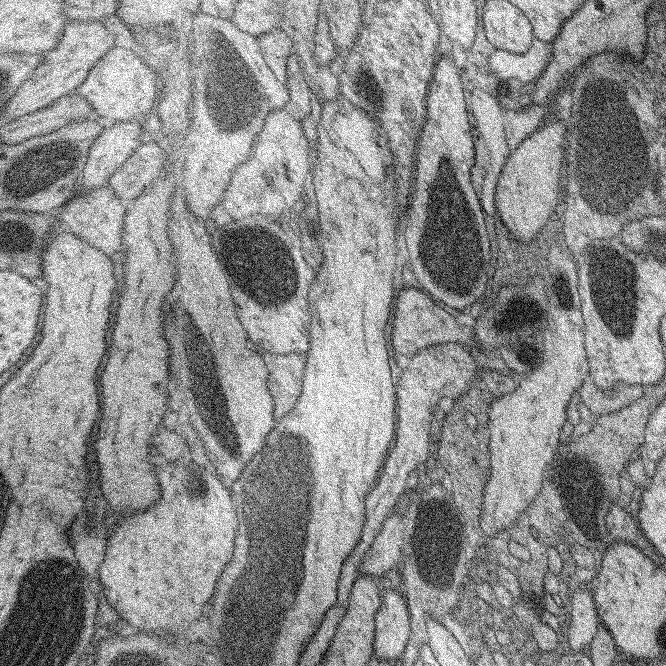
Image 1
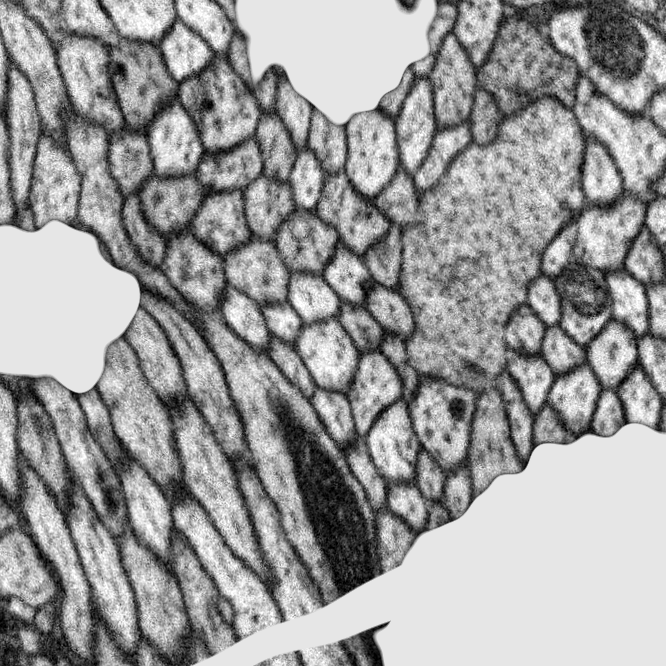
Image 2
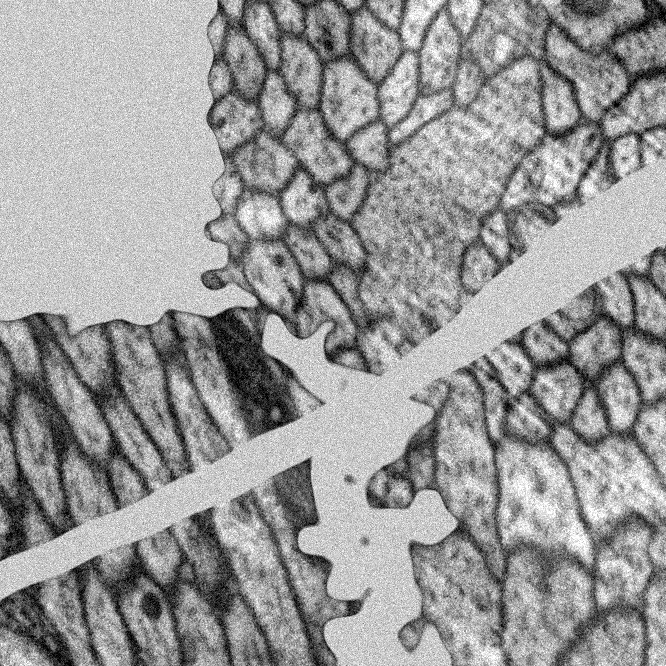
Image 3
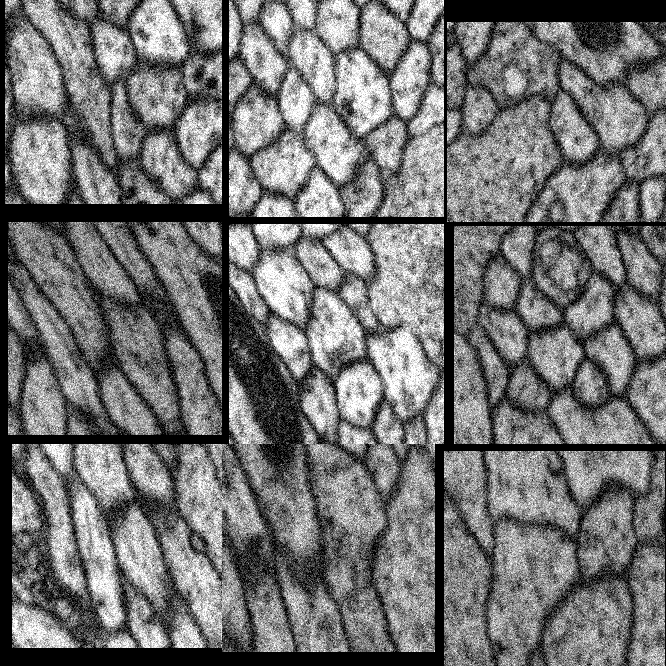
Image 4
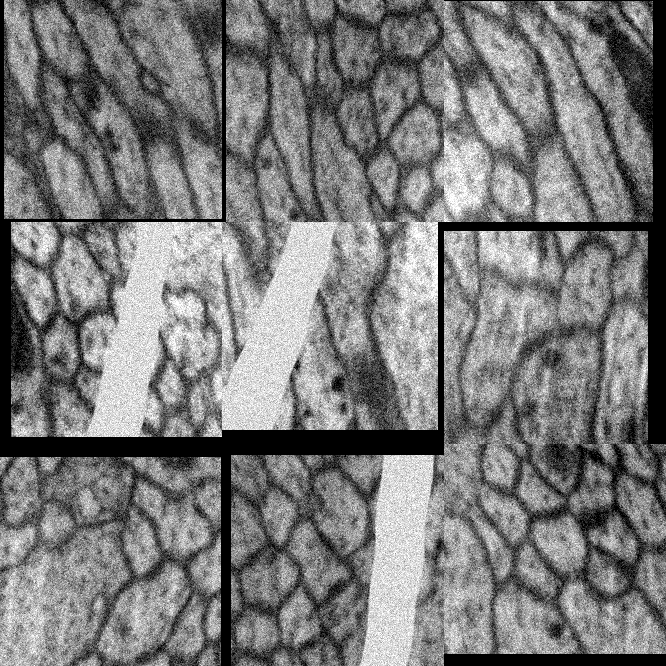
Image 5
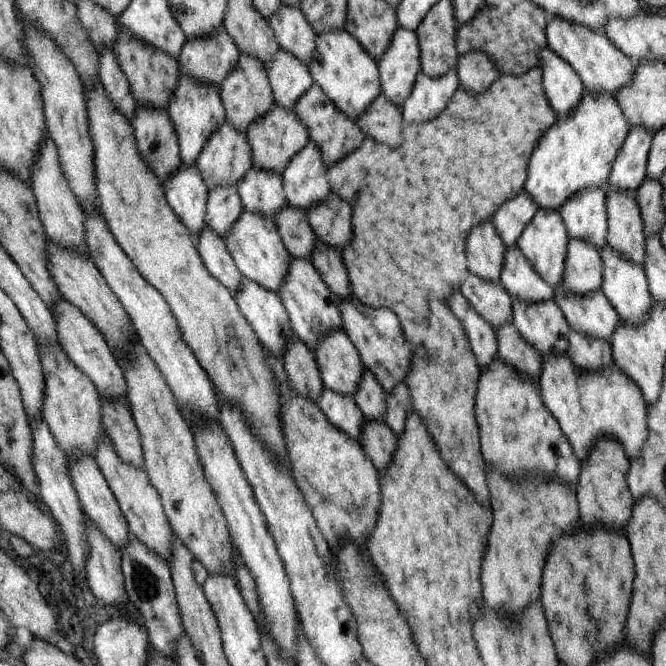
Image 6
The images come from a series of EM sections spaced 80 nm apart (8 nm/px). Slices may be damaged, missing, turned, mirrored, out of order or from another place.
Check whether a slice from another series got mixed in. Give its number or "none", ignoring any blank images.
1

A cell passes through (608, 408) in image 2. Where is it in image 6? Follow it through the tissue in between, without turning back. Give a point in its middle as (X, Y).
(588, 353)

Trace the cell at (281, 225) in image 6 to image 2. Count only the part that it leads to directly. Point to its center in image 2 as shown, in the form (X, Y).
(366, 334)

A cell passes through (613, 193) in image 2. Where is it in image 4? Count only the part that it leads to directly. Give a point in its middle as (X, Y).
(574, 132)

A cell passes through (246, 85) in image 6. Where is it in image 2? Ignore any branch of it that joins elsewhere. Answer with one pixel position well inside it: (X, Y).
(269, 203)

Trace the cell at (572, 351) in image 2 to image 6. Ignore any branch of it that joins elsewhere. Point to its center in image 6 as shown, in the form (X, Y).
(518, 277)

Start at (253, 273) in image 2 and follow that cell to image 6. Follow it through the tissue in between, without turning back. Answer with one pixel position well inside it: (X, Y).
(230, 155)

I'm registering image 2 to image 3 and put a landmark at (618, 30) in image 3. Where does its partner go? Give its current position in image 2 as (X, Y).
(650, 76)

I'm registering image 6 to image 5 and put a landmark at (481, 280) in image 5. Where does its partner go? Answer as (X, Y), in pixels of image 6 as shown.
(494, 504)

